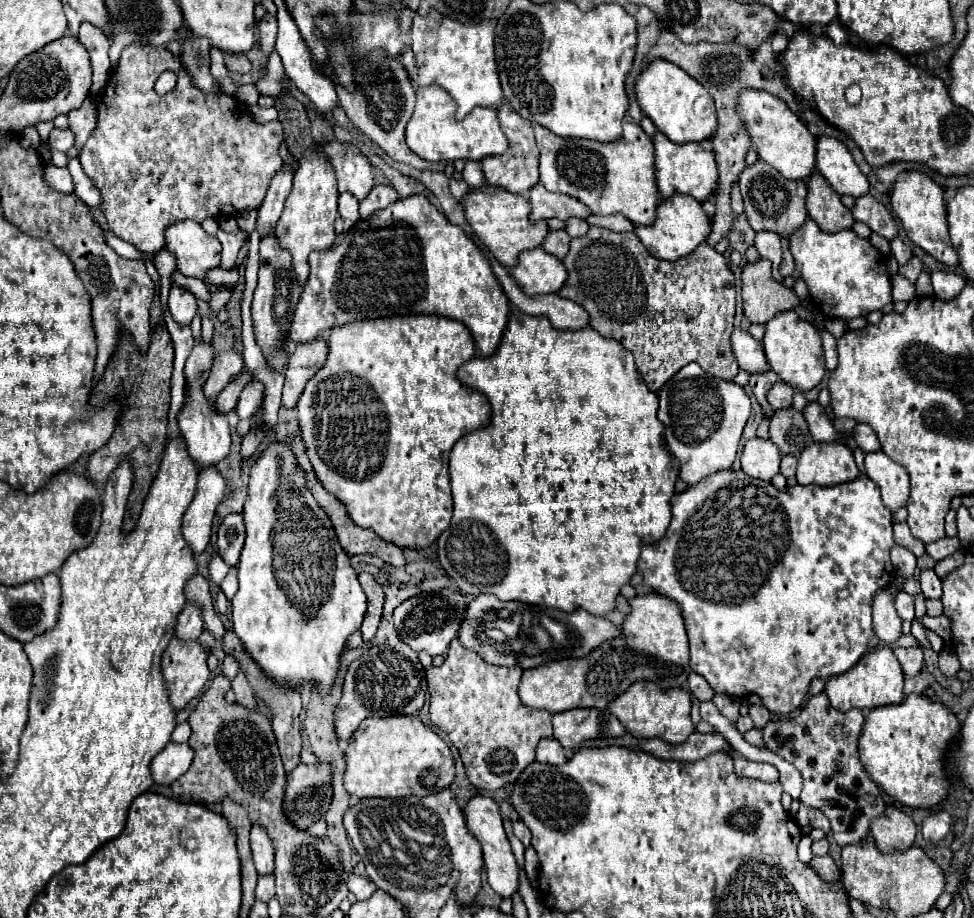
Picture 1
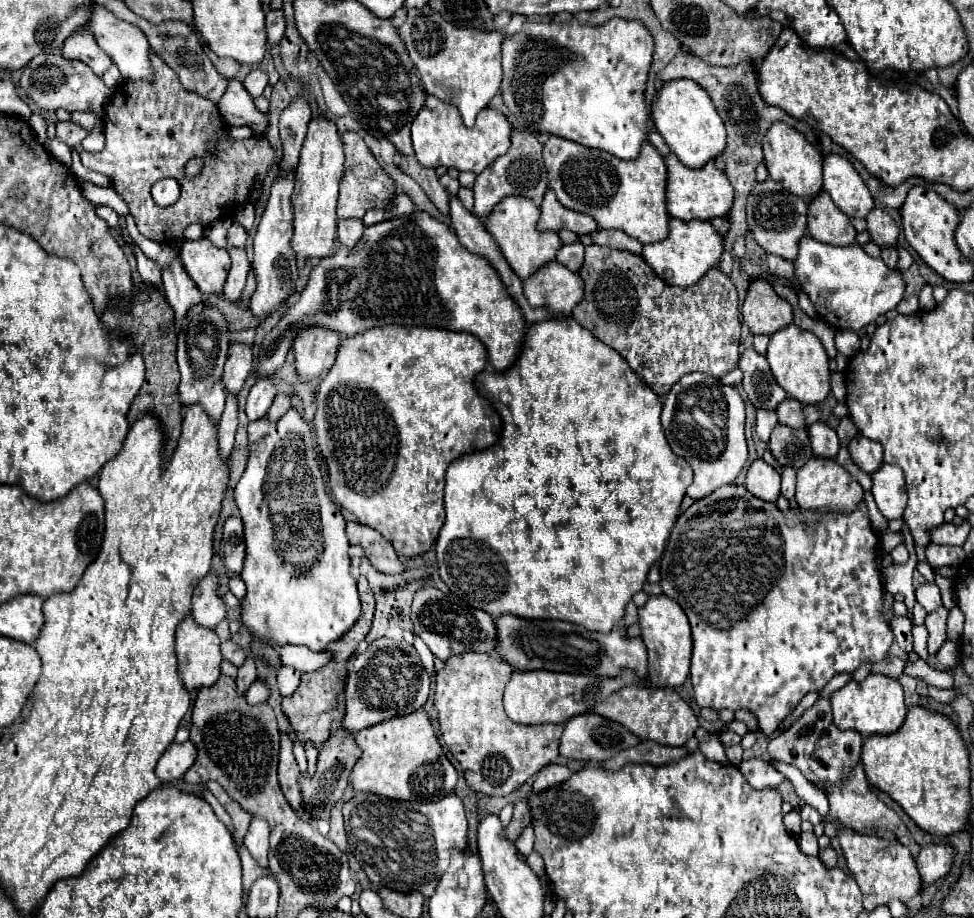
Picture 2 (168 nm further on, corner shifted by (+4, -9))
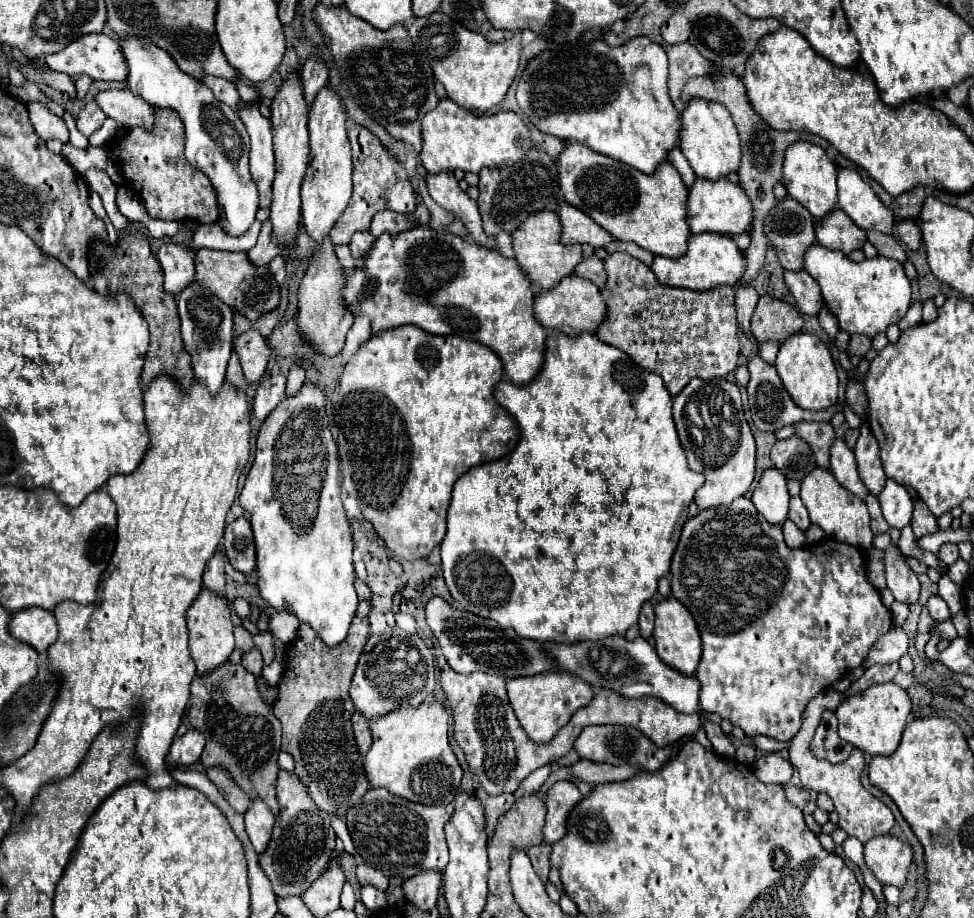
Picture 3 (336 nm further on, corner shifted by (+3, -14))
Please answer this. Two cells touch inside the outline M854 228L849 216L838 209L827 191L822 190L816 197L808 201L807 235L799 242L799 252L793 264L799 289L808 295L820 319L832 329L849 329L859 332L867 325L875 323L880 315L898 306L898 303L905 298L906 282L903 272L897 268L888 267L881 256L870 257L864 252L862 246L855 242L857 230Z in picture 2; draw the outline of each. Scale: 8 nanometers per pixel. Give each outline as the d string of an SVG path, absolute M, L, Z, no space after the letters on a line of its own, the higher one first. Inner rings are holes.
M822 190L808 201L807 235L816 241L832 246L851 245L857 236L854 228L849 216L838 209L827 191Z
M805 235L799 242L799 252L793 264L799 289L808 295L817 313L819 313L820 319L835 330L849 329L859 332L865 329L867 325L875 323L880 315L895 309L898 303L905 298L906 282L903 278L903 272L897 268L888 267L881 256L870 257L856 242L851 245L832 246L827 243L820 243L813 237Z

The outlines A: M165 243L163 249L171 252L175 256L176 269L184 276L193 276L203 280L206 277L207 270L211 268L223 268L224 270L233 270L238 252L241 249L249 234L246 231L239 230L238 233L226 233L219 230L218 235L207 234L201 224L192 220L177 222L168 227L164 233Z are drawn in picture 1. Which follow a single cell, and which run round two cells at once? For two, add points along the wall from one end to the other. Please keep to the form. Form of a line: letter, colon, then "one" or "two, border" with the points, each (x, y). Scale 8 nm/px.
A: two, border (217, 236), (221, 248), (219, 266)

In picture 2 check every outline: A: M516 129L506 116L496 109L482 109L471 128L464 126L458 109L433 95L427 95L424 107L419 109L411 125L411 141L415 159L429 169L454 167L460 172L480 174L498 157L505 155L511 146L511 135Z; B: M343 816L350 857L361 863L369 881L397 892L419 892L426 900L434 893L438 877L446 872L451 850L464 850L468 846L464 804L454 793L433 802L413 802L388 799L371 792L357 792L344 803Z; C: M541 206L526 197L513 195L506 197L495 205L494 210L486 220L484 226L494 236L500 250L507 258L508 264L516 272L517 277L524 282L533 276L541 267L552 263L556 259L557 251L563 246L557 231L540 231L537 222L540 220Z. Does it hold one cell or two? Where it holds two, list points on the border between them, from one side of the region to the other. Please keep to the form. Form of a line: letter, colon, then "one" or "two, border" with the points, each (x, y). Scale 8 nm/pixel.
A: one
B: one
C: one

